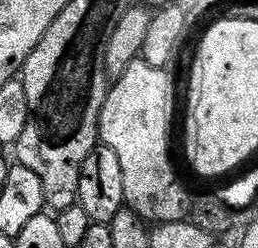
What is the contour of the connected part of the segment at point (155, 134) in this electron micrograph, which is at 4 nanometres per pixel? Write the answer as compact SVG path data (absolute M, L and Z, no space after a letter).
M141 56L135 58L120 77L109 83L106 99L98 117L98 136L101 145L112 148L120 159L120 169L124 176L124 203L147 223L180 222L189 215L190 198L174 175L170 163L170 121L174 118L174 78L165 66L148 64Z

